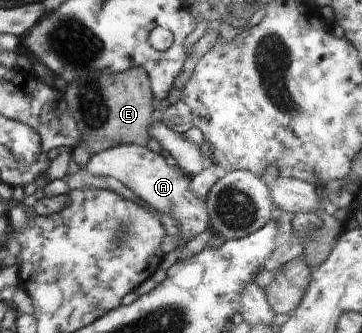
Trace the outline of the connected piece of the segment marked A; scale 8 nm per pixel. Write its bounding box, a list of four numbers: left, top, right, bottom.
[82,144,210,242]

